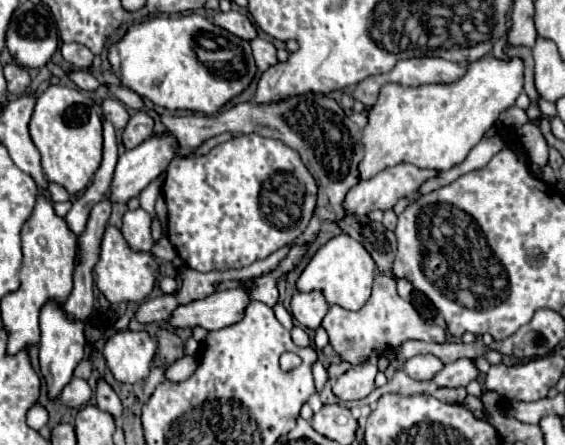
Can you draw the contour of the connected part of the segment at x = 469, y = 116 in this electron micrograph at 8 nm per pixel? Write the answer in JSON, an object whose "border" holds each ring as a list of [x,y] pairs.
{"border":[[[487,54],[487,56],[483,56],[483,58],[475,60],[475,62],[465,62],[465,74],[463,74],[457,82],[453,82],[453,84],[423,84],[423,86],[415,86],[415,88],[411,88],[411,86],[401,86],[401,84],[393,84],[393,82],[391,82],[391,84],[385,84],[385,86],[381,88],[381,94],[379,94],[377,104],[369,110],[369,124],[367,124],[365,130],[363,130],[365,158],[363,158],[361,164],[359,164],[361,180],[367,180],[367,178],[375,176],[377,172],[381,172],[381,170],[385,170],[385,168],[389,168],[389,166],[397,166],[397,164],[401,164],[401,162],[409,162],[409,164],[415,164],[415,166],[419,166],[419,168],[435,168],[435,170],[451,170],[453,166],[461,164],[461,162],[467,158],[469,150],[471,150],[475,144],[479,144],[479,140],[485,136],[485,132],[495,126],[495,120],[499,118],[499,114],[505,112],[507,108],[511,108],[511,106],[515,104],[515,100],[519,98],[519,94],[523,92],[523,68],[525,68],[525,66],[523,66],[523,60],[517,58],[517,56],[513,56],[513,58],[509,58],[509,60],[501,60],[501,58],[493,58],[491,54]]]}

